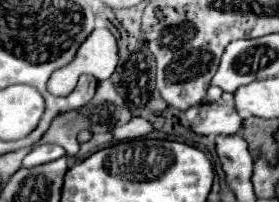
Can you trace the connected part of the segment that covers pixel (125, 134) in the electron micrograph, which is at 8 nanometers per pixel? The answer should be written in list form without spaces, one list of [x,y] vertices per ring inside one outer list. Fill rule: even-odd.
[[[133,117],[133,121],[119,125],[117,129],[111,131],[111,135],[115,137],[115,141],[123,141],[123,139],[139,139],[143,135],[147,135],[149,131],[153,131],[151,123],[141,119],[141,117]]]

